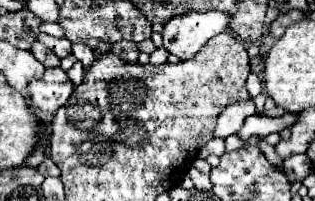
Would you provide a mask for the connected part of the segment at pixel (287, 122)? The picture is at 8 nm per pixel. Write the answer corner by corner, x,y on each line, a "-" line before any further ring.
285,113
281,117
261,117
261,115
251,115
245,119
241,131
237,133
243,141
247,141
249,137
253,135
259,135
259,137
267,137
271,133
281,133
283,129
291,127
297,123
297,115
291,115
291,113

